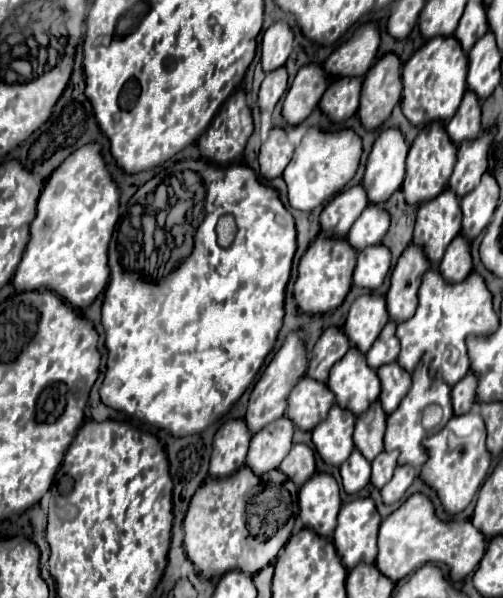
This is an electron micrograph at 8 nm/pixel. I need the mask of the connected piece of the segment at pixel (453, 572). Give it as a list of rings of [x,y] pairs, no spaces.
[[[413,494],[391,516],[387,516],[381,522],[379,556],[375,566],[391,582],[399,582],[401,578],[413,574],[419,566],[425,566],[427,562],[439,562],[447,564],[451,580],[459,582],[477,568],[485,550],[487,550],[485,536],[479,530],[475,530],[475,526],[469,520],[441,522],[435,516],[431,500],[425,494]]]

